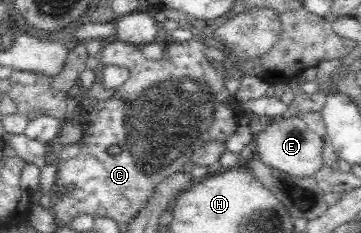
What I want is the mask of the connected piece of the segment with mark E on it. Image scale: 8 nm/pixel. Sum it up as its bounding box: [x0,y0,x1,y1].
[252,115,324,177]

